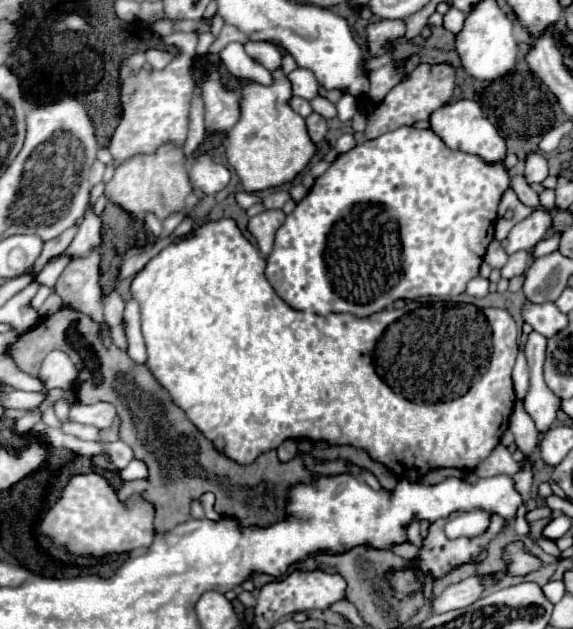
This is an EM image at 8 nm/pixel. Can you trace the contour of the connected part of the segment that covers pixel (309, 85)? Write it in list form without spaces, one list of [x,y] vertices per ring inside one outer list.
[[[295,68],[293,72],[287,74],[287,80],[291,82],[293,96],[305,98],[305,100],[313,100],[313,98],[317,96],[319,84],[317,84],[313,72],[309,72],[309,70],[305,70],[305,68]]]

